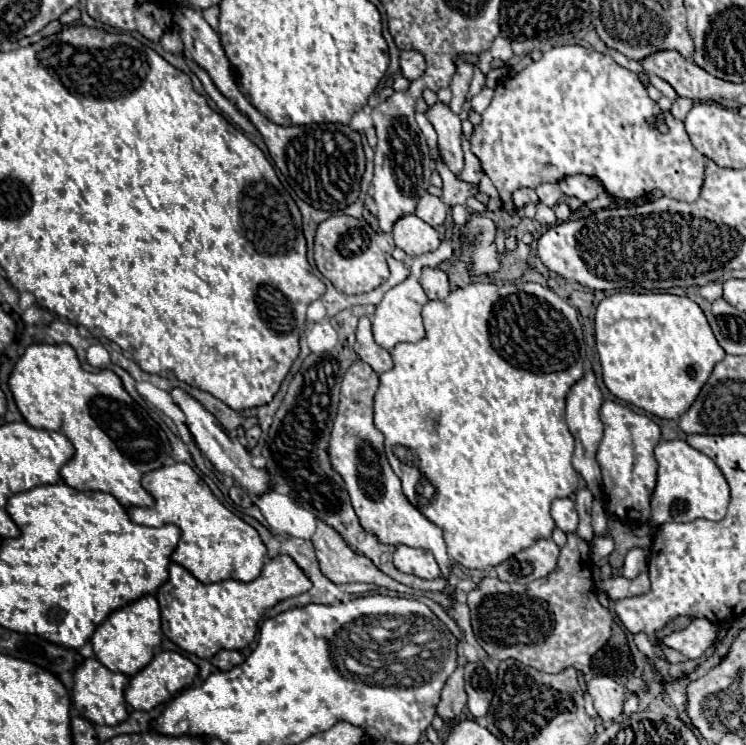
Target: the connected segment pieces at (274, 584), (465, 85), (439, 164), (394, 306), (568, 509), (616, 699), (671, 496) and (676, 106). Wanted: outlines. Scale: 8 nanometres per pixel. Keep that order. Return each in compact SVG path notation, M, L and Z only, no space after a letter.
M279 555L263 565L257 579L243 583L235 579L219 583L201 583L185 567L171 563L169 579L157 589L155 597L161 609L161 629L167 639L179 645L183 651L197 655L201 659L211 659L221 649L243 649L247 647L255 633L257 623L267 609L275 607L287 597L301 595L311 589L311 581L303 575L297 563L289 555Z
M457 61L457 71L455 71L453 81L451 81L453 99L451 99L451 105L449 105L451 111L457 113L457 115L463 109L463 103L465 103L471 79L473 79L473 65L469 61Z
M439 155L435 159L435 171L441 175L443 179L443 203L447 205L448 213L451 213L451 207L453 205L463 205L467 197L475 195L477 193L477 185L467 185L465 181L459 181L447 167L447 163L443 161L443 157Z
M447 229L438 251L434 251L428 254L428 256L425 254L415 257L411 267L411 275L409 275L403 283L399 283L399 285L395 285L393 289L389 289L389 291L385 293L385 297L381 299L381 303L377 305L377 309L375 309L375 313L373 313L373 337L375 337L377 345L381 345L383 349L393 351L393 347L395 347L397 343L415 343L415 341L423 339L425 329L423 329L423 321L421 321L421 309L423 309L423 305L429 301L429 297L425 295L425 291L423 291L423 287L421 287L421 270L426 266L436 268L438 267L437 265L440 265L443 261L450 258L451 255L436 254L438 252L452 254L453 237L452 231Z
M555 499L551 503L551 517L555 525L565 533L575 533L577 529L577 511L573 499Z
M595 675L587 683L587 691L593 699L595 711L603 721L613 721L617 719L623 711L623 699L625 699L625 687L615 683L607 675Z
M683 439L661 441L655 447L655 459L659 463L657 487L651 499L651 515L655 525L663 525L667 521L689 523L695 519L721 521L725 517L729 507L729 485L713 459L693 449Z
M677 97L673 101L673 107L671 107L671 115L677 117L677 119L685 119L687 111L693 107L693 101L691 99L685 99L685 97Z

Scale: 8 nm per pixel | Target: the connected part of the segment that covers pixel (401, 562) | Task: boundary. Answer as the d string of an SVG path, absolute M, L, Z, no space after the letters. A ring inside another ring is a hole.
M399 545L393 553L393 565L401 571L401 573L409 573L409 575L417 575L421 579L437 579L439 573L439 565L433 559L433 555L429 551L423 549L413 549L407 545Z

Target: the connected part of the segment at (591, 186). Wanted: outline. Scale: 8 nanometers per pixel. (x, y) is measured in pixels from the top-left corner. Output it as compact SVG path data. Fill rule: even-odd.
M571 175L565 177L563 181L559 181L559 187L565 195L569 197L577 197L581 203L589 203L593 199L597 199L603 193L603 187L597 179L589 177L589 175Z

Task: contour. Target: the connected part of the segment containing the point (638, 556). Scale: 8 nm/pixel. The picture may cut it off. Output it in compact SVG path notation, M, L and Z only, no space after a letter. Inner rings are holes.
M631 549L625 557L623 575L627 579L635 579L645 569L647 569L647 551L645 549Z

